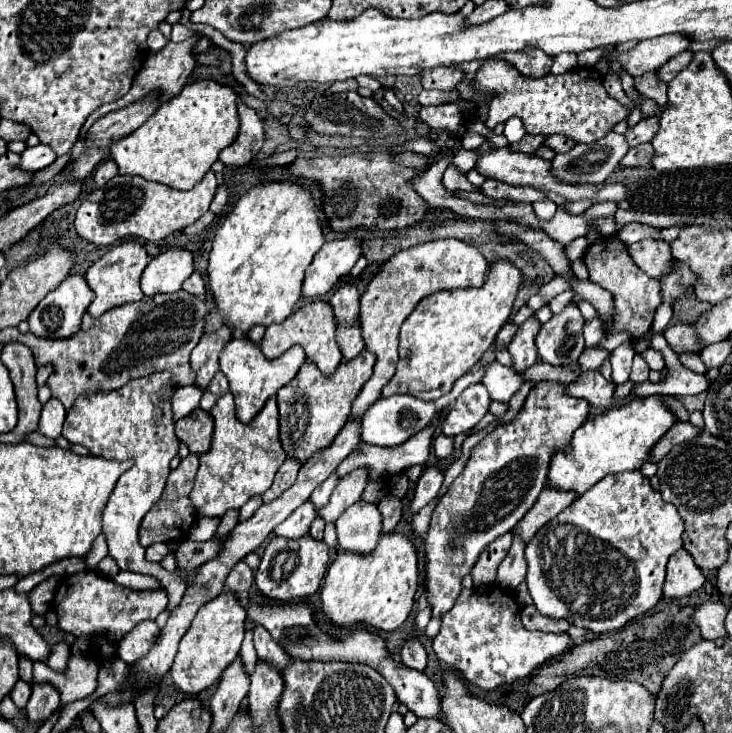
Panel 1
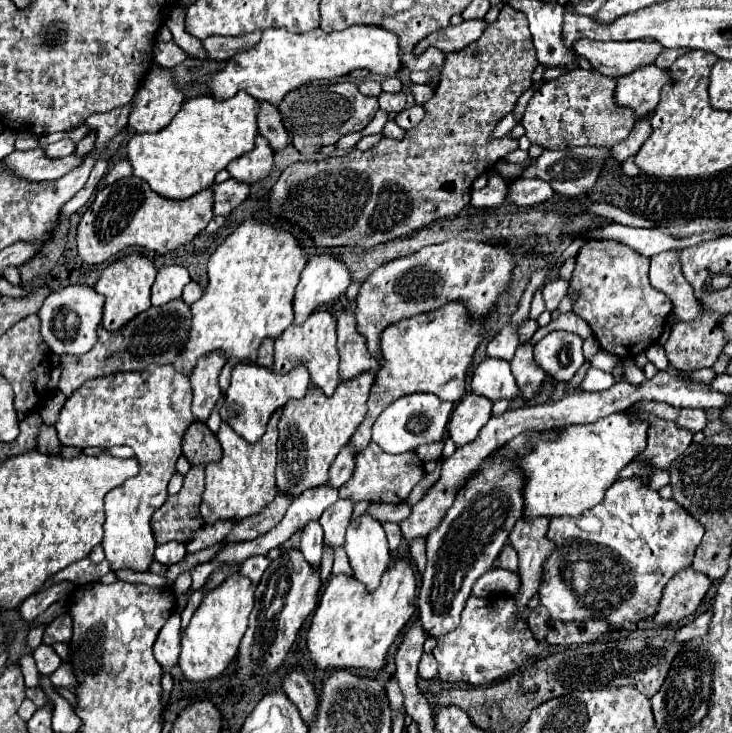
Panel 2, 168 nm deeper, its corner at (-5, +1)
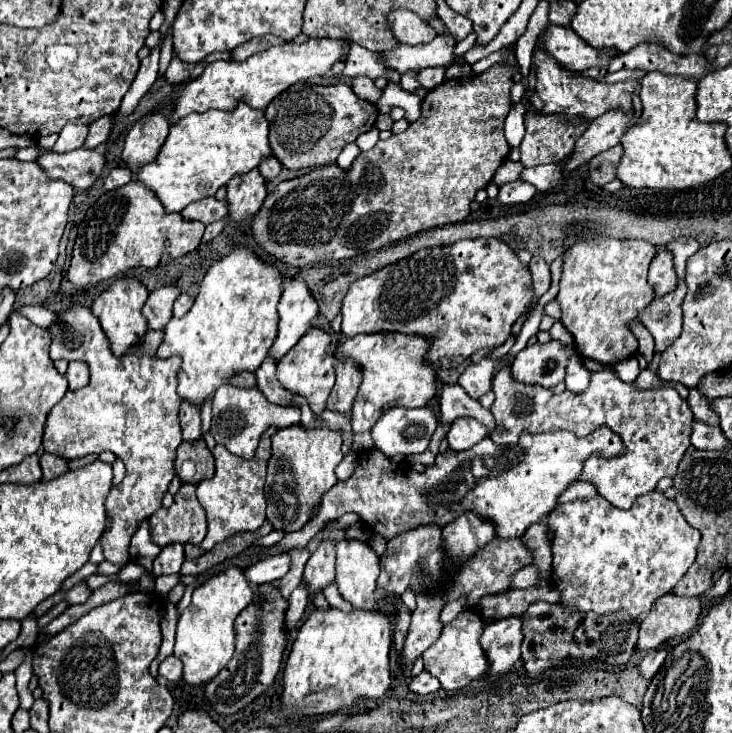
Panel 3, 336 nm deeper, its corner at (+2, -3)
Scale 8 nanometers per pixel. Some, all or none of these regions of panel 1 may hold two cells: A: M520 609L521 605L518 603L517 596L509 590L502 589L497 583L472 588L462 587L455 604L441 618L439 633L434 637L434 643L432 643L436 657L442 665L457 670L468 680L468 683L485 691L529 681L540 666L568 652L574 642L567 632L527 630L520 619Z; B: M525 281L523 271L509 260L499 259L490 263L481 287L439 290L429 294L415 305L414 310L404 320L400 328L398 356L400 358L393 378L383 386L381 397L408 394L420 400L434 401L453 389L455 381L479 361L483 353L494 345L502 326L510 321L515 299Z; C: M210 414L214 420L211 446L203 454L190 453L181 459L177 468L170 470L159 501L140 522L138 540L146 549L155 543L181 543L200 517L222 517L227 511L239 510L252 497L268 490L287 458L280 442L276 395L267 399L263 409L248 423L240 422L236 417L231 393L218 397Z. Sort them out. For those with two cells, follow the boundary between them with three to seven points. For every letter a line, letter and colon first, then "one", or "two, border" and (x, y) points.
A: one
B: one
C: two, border (199, 455), (199, 464), (188, 497), (200, 516)

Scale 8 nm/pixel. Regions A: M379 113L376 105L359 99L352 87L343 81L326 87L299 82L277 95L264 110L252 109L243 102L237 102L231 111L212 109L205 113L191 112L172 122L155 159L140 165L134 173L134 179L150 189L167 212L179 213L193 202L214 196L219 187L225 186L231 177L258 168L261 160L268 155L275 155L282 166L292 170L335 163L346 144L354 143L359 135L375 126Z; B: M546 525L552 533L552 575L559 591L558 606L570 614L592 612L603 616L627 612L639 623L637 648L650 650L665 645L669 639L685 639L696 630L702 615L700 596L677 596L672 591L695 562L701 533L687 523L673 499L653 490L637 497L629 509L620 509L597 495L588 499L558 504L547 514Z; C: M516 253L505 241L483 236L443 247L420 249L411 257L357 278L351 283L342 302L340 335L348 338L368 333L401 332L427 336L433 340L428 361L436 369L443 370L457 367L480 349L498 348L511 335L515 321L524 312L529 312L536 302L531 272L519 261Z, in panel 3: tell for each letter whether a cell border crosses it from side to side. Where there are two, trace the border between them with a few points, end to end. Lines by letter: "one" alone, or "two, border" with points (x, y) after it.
A: two, border (264, 110), (263, 114), (268, 124), (267, 139), (272, 153)
B: two, border (671, 593), (662, 594), (650, 606), (639, 623)
C: one

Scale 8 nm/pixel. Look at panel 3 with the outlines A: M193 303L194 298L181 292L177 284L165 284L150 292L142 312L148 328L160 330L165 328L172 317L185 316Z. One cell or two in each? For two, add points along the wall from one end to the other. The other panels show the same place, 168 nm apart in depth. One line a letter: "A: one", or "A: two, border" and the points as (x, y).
A: two, border (182, 292), (173, 301), (171, 307), (172, 316)

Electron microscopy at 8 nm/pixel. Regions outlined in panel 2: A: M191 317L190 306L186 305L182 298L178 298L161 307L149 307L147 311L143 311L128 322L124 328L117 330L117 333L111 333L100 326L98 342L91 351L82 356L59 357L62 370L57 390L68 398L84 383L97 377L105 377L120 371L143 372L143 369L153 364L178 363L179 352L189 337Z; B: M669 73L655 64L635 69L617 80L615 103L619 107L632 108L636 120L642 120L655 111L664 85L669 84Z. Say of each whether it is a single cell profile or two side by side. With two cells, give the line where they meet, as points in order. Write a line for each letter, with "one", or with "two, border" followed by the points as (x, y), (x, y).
A: one
B: one

